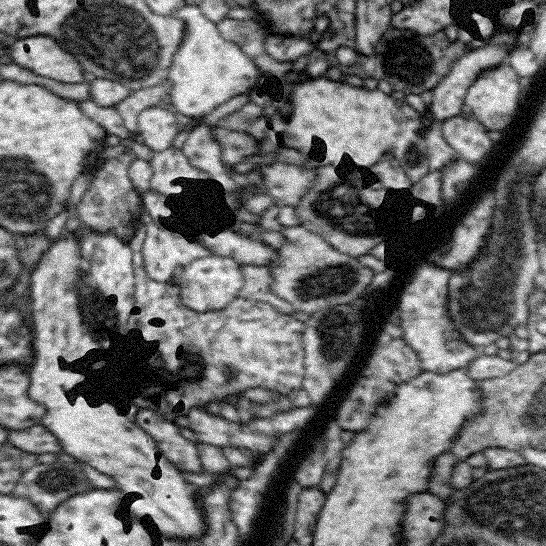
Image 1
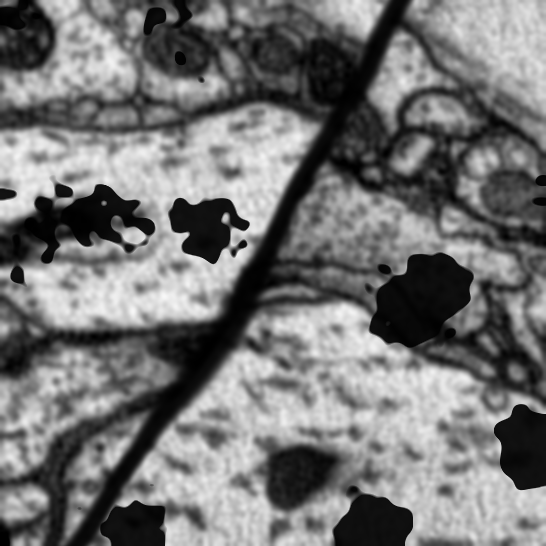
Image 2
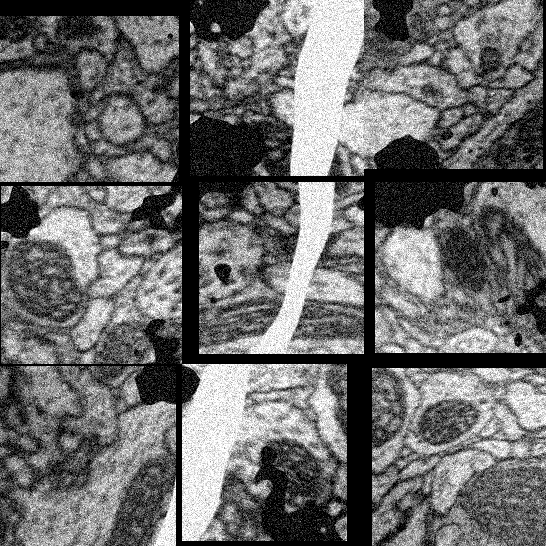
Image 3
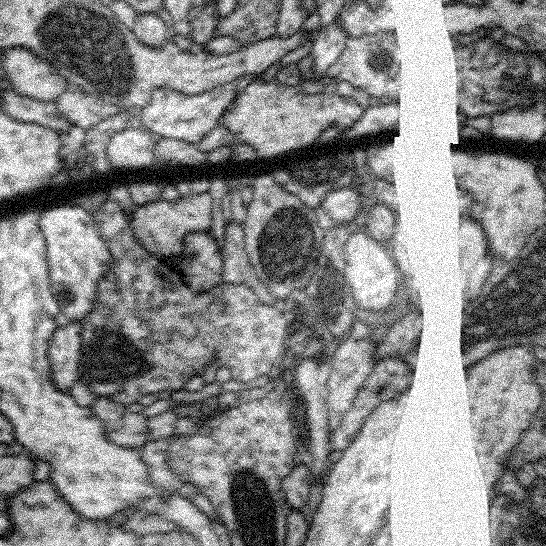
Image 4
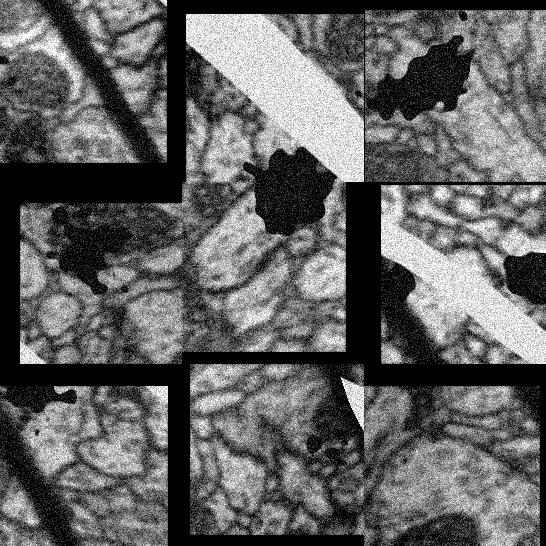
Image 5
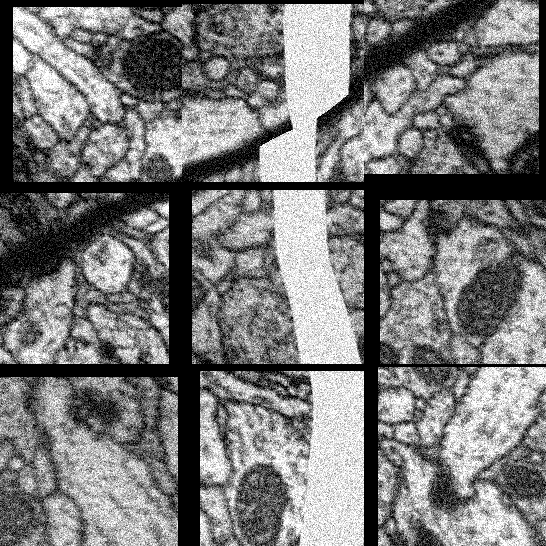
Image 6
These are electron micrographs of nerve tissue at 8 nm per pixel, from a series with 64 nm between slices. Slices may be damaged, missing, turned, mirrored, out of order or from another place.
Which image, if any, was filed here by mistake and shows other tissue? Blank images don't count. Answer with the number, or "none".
2

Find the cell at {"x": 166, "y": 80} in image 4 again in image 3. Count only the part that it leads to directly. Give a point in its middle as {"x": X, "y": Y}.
{"x": 75, "y": 21}

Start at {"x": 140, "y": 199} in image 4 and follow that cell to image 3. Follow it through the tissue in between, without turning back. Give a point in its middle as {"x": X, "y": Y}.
{"x": 125, "y": 195}

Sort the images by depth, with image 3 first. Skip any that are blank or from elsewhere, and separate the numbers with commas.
3, 6, 1, 5, 4

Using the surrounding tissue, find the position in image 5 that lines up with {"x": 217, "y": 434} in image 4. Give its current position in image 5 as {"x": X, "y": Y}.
{"x": 499, "y": 478}

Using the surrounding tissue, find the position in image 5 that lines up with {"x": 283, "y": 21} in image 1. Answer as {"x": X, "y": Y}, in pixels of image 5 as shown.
{"x": 480, "y": 192}

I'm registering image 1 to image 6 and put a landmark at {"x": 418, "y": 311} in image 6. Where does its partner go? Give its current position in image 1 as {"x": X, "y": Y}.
{"x": 153, "y": 310}

